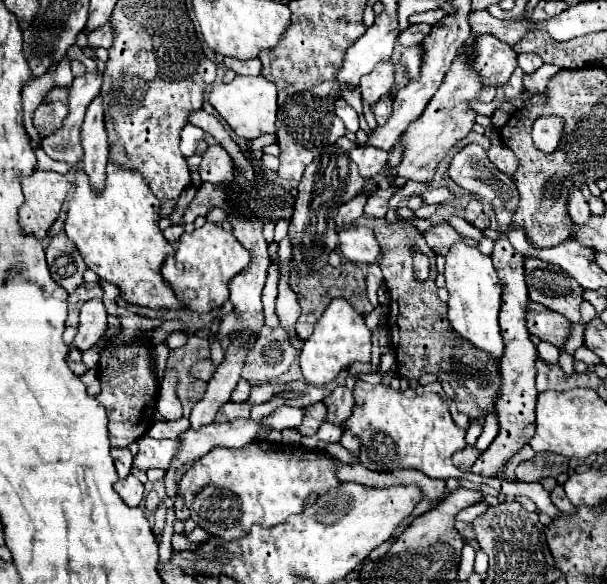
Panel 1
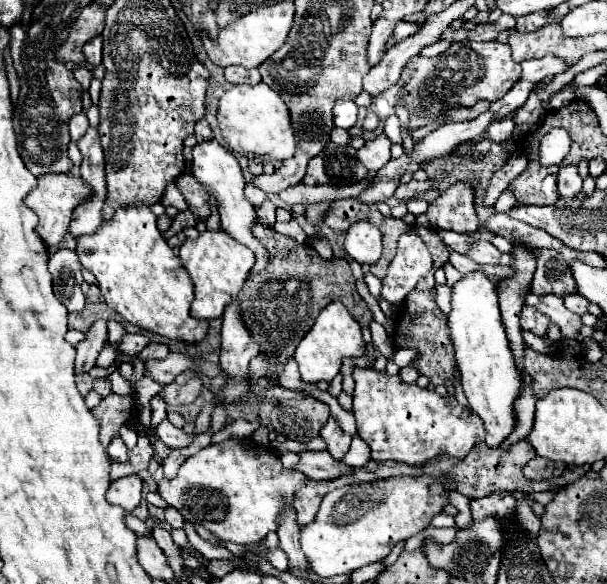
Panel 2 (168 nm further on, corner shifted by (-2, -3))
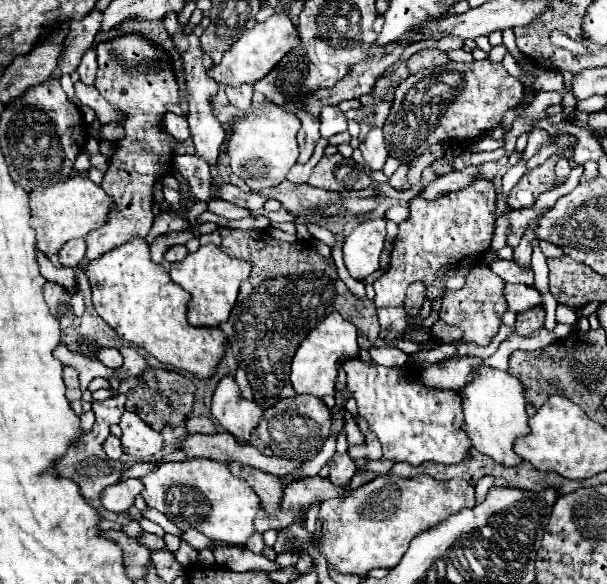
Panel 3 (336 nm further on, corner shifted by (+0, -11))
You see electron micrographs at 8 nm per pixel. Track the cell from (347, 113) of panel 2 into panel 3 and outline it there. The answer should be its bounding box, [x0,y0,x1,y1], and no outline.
[320,107,348,137]

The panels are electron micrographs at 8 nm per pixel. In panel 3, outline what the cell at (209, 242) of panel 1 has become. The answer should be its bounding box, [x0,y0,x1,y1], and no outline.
[170,243,252,327]

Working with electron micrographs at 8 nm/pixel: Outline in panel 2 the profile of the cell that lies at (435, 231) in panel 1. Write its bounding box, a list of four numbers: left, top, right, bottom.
[468,241,510,265]

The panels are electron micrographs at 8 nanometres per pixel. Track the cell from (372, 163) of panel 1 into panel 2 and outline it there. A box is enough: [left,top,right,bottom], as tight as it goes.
[358,133,390,173]

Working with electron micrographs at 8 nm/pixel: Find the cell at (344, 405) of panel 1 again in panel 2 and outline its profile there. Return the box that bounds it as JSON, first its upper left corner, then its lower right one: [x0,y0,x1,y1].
[320,419,352,461]

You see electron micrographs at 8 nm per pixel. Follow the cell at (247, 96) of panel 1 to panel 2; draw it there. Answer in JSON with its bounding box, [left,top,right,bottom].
[218,83,296,161]

